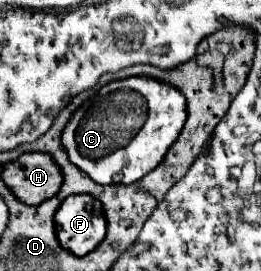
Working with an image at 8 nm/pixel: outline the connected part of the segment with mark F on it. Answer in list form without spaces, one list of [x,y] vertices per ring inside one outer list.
[[[91,195],[67,197],[55,213],[55,233],[61,247],[73,255],[87,255],[107,233],[107,219],[99,199]]]

